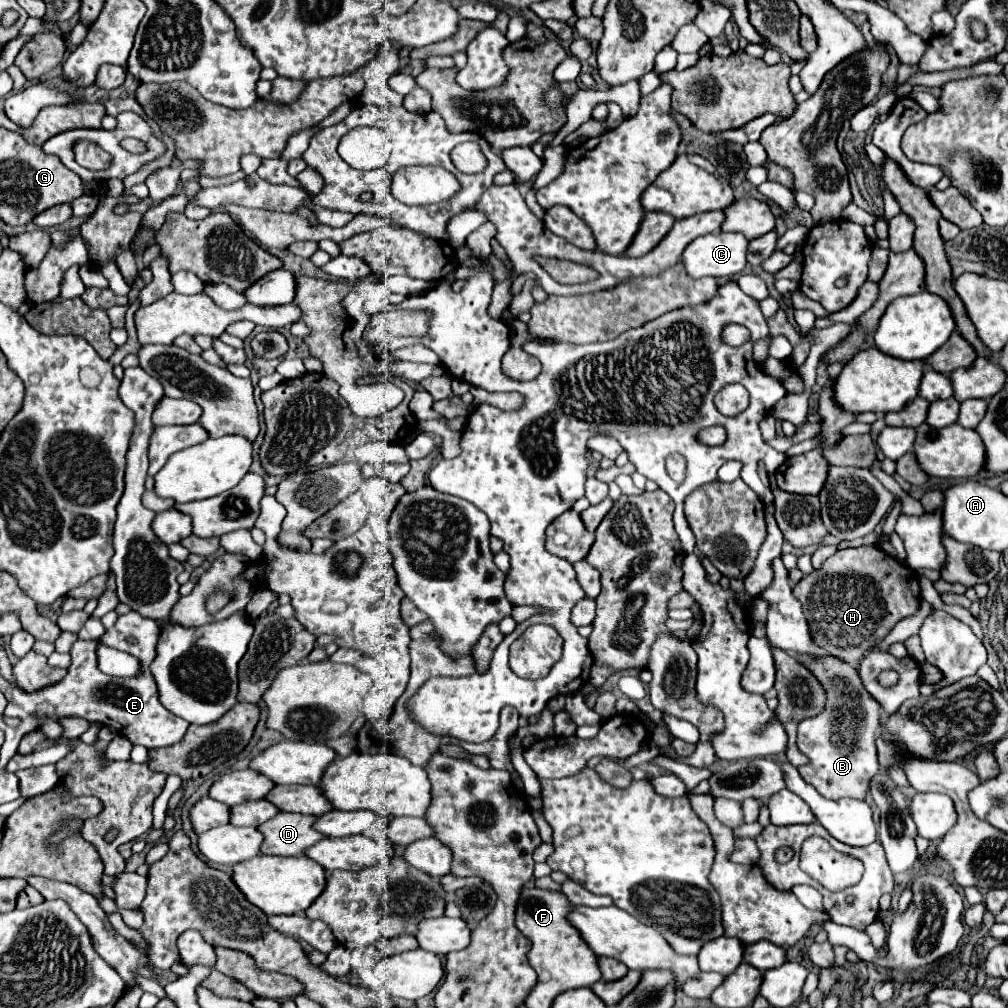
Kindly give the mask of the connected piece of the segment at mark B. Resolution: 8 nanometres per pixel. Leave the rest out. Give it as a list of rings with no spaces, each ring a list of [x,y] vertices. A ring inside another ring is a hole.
[[[794,654],[820,682],[826,692],[826,704],[814,718],[804,718],[798,724],[798,748],[810,758],[810,764],[798,768],[804,782],[810,782],[822,798],[864,800],[870,790],[870,780],[878,774],[876,736],[880,728],[882,706],[866,692],[858,668],[832,656],[804,656]]]

